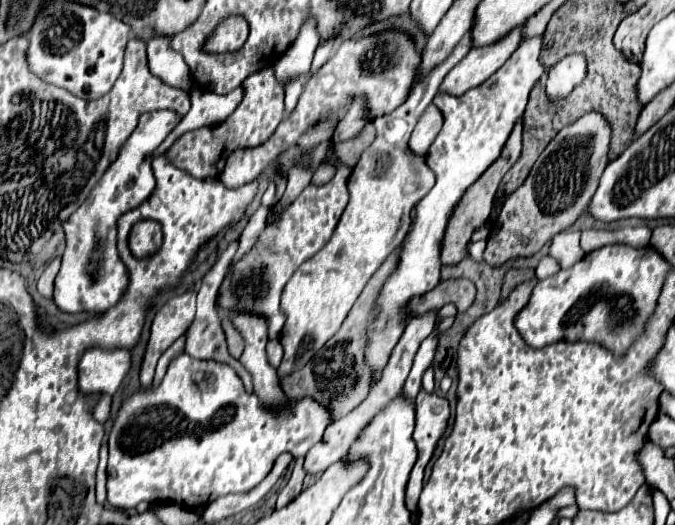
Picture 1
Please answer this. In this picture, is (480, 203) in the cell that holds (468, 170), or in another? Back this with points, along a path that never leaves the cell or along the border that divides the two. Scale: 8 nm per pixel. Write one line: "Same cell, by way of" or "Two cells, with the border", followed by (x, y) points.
Two cells, with the border (442, 265), (440, 255), (443, 240), (455, 208), (459, 205), (465, 192), (485, 173), (485, 170), (493, 162), (499, 159), (513, 128), (522, 120)

